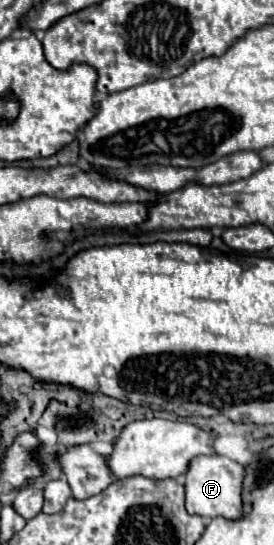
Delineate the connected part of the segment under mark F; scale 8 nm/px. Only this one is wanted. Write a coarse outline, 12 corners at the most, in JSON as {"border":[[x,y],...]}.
{"border":[[200,455],[186,469],[186,511],[236,519],[244,467]]}

